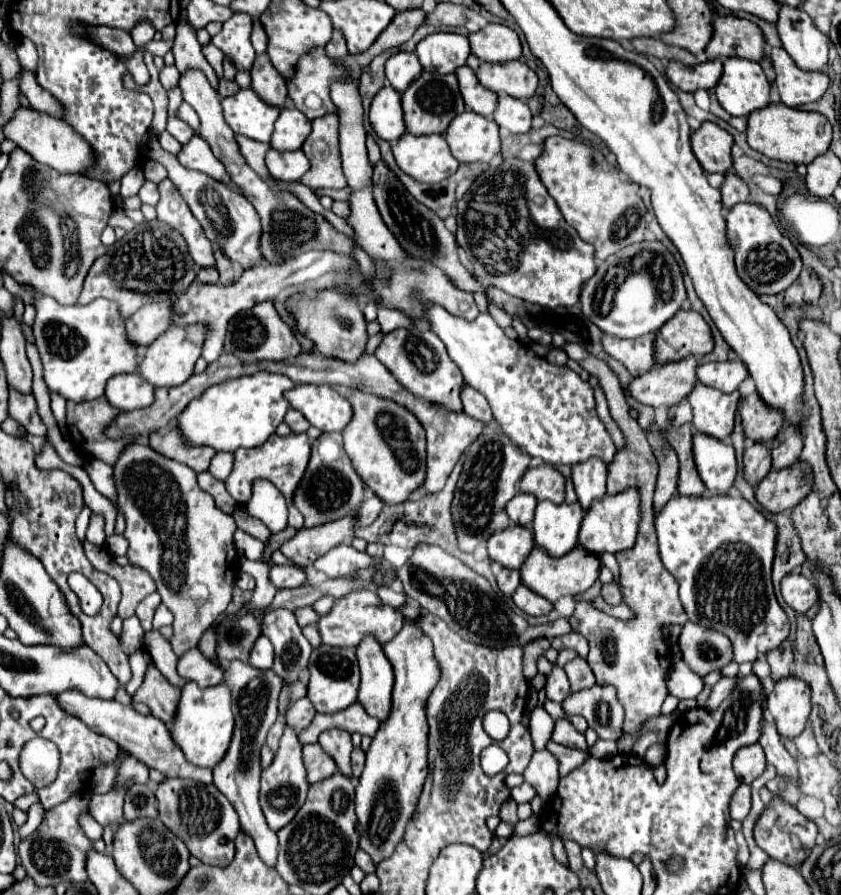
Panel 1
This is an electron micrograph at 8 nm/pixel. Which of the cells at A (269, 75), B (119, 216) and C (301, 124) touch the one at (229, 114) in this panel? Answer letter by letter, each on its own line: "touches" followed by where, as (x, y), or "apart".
A: touches (262, 99)
B: apart
C: touches (273, 126)

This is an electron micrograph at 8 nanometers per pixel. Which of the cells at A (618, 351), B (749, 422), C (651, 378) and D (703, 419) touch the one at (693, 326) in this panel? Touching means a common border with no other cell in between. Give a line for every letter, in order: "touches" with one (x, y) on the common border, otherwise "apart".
A: touches (653, 349)
B: apart
C: touches (676, 360)
D: apart

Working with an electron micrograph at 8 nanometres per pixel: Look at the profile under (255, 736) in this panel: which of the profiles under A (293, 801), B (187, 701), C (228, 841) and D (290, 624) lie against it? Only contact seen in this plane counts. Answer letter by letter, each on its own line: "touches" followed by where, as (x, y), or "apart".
A: touches (260, 805)
B: touches (234, 723)
C: touches (230, 803)
D: touches (277, 676)

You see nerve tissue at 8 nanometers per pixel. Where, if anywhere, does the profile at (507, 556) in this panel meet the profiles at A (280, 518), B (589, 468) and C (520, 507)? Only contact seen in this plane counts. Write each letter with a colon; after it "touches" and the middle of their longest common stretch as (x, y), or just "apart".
A: apart
B: apart
C: touches (521, 525)

